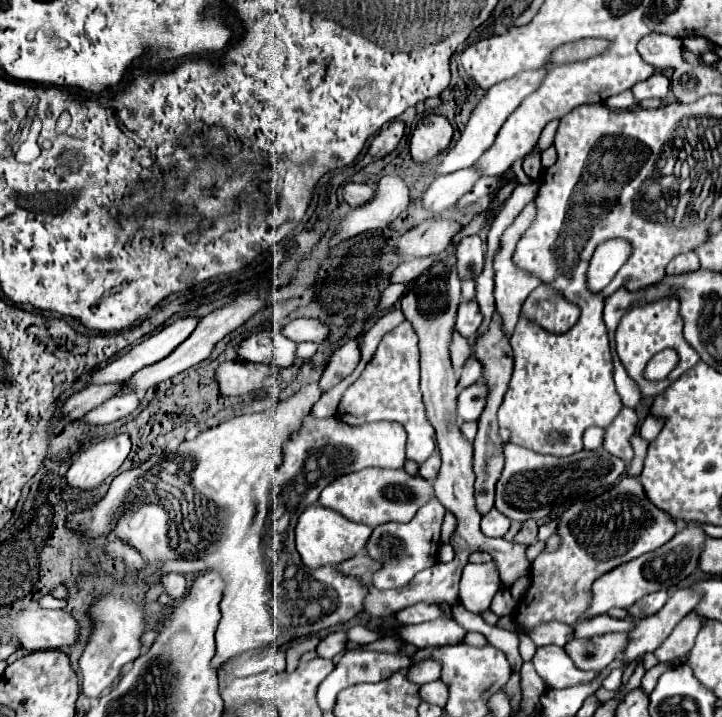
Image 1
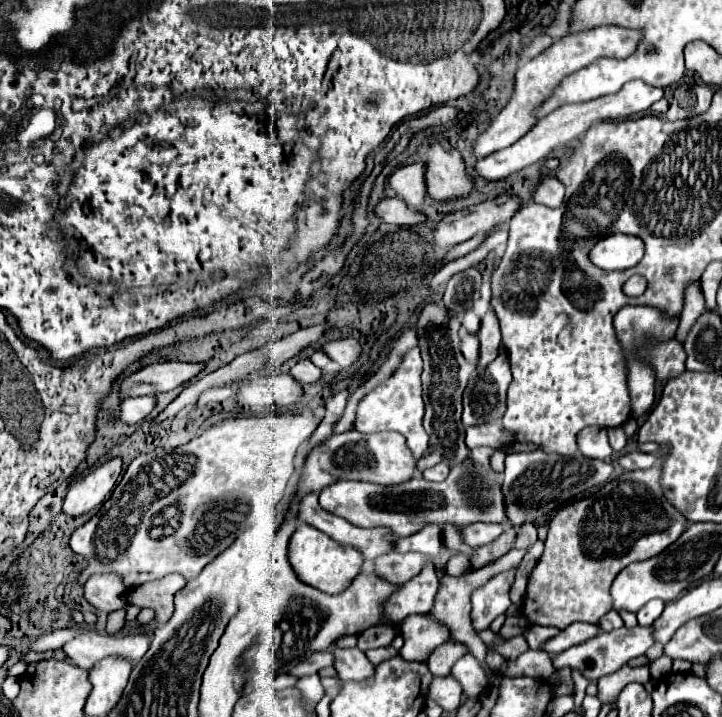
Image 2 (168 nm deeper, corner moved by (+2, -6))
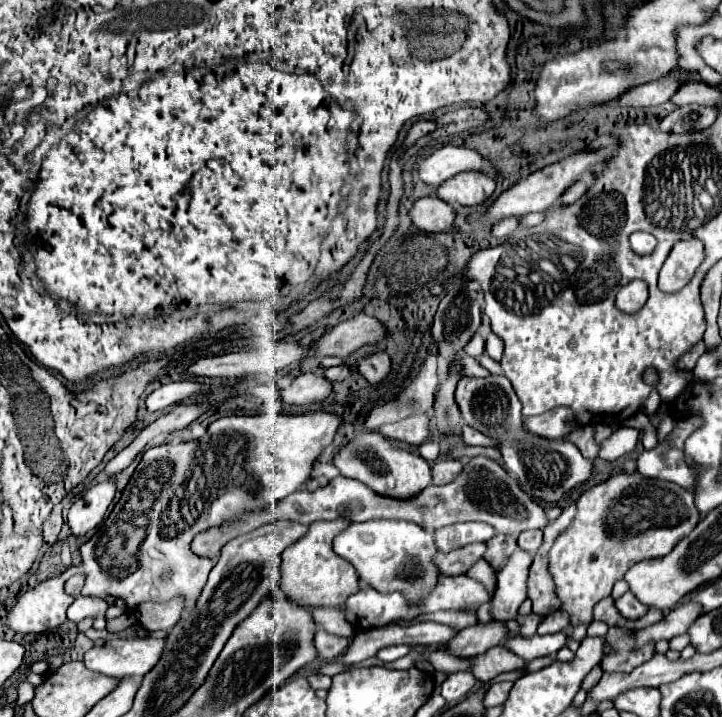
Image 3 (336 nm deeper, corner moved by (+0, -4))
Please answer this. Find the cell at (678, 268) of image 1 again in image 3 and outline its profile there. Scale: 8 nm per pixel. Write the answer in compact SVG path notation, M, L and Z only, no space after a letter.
M699 342L689 354L685 354L681 360L679 360L679 366L681 368L685 368L685 370L693 370L695 368L695 364L697 364L697 360L701 358L701 352L705 350L705 344L703 342Z

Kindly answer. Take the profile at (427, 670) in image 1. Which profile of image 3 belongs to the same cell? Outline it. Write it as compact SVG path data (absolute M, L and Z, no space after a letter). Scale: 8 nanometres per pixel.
M491 620L487 624L473 624L463 628L447 646L453 656L477 656L489 650L491 646L501 644L507 638L509 630L501 620Z

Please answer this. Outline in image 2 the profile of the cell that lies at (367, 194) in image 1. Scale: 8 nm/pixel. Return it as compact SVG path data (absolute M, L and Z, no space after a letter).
M381 198L375 206L375 214L387 224L417 224L425 220L423 214L415 212L399 198Z

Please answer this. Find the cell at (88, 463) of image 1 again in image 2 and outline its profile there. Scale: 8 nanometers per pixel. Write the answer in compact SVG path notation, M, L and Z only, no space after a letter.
M119 456L111 458L101 466L97 466L95 470L91 470L87 476L83 476L79 482L73 482L67 488L67 496L63 500L63 512L67 516L79 516L105 502L111 490L115 488L121 464L123 460Z

